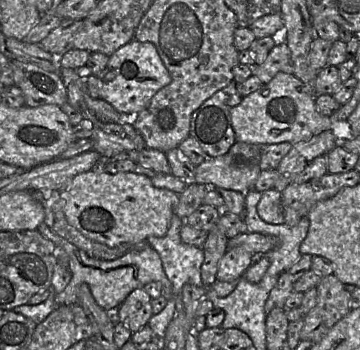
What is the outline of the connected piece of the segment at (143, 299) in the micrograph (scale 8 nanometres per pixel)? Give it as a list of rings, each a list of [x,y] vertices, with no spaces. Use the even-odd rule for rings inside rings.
[[[136,288],[117,307],[115,322],[123,323],[131,333],[136,333],[154,315],[152,313],[151,297],[143,288]]]

